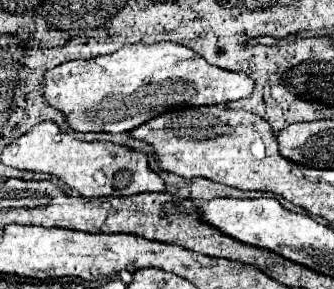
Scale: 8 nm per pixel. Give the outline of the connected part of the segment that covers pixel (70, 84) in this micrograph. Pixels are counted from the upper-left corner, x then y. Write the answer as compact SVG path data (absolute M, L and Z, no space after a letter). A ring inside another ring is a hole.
M177 42L127 44L113 54L71 60L45 72L45 98L61 110L79 132L133 130L149 118L181 106L213 106L249 98L253 80L247 74L221 70L195 50Z

